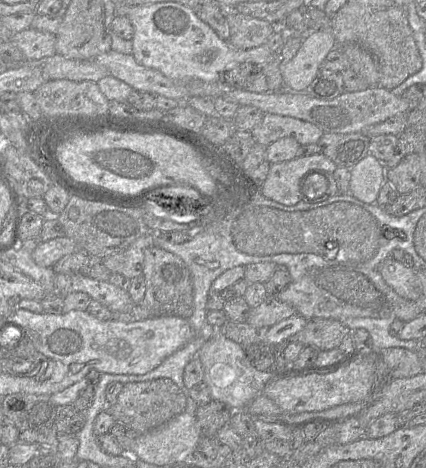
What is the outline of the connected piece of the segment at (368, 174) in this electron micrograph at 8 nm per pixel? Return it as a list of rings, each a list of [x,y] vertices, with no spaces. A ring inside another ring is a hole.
[[[368,154],[350,171],[350,194],[365,203],[376,204],[379,191],[386,181],[385,165]]]

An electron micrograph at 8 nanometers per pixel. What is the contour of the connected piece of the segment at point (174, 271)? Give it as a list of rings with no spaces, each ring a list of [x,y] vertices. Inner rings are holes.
[[[157,246],[148,247],[144,250],[142,276],[145,279],[146,291],[140,304],[150,317],[191,317],[194,311],[193,282],[187,265],[180,257]]]

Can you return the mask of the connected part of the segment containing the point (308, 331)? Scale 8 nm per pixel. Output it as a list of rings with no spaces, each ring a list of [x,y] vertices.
[[[316,318],[308,320],[306,326],[288,340],[299,342],[304,346],[313,346],[319,351],[338,348],[351,330],[334,319]]]

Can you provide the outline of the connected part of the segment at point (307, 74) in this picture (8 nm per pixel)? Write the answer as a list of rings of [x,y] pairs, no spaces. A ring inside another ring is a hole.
[[[318,30],[305,38],[297,54],[286,65],[280,65],[285,90],[305,93],[321,70],[321,63],[336,47],[331,30]]]

